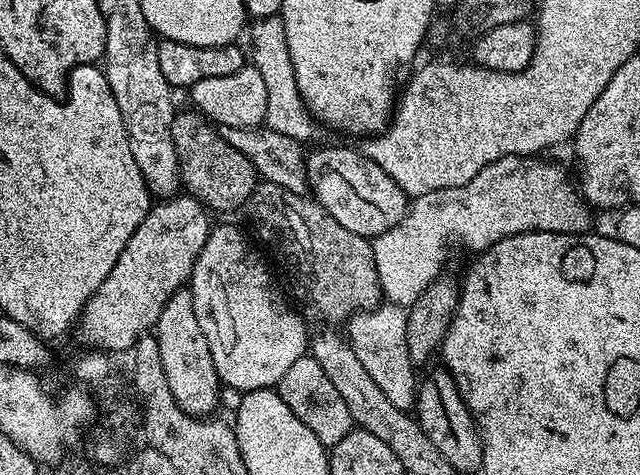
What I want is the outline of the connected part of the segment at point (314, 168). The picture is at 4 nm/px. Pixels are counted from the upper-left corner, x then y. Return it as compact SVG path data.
M326 146L306 158L306 180L313 197L348 232L373 240L402 221L408 196L375 162L346 146Z

